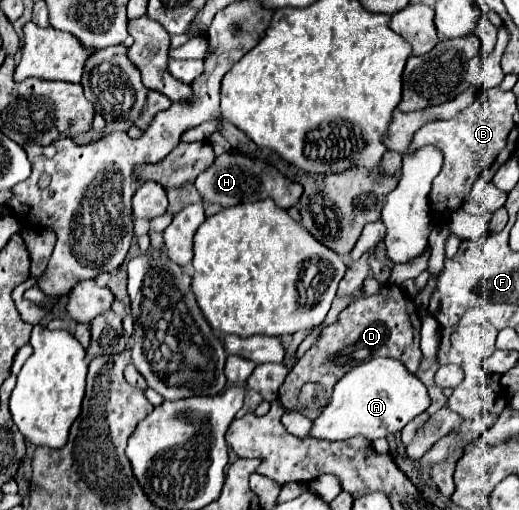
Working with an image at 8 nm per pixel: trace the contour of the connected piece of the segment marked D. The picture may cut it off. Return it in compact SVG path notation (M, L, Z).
M382 285L378 293L362 297L350 303L336 319L336 323L322 329L318 341L298 359L294 369L288 373L286 381L278 391L278 401L286 411L300 411L298 393L308 381L340 381L350 369L368 361L372 357L394 357L400 359L406 369L416 373L422 353L420 353L420 317L414 301L398 285Z

